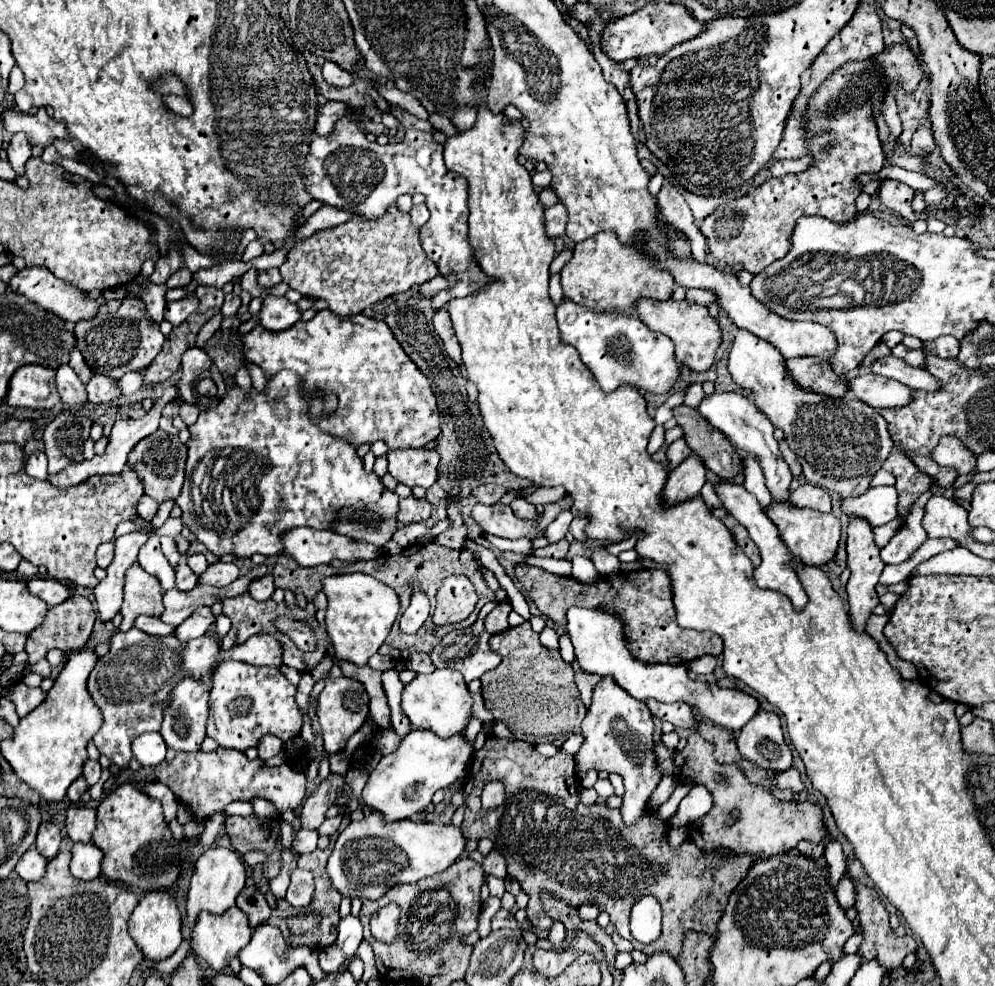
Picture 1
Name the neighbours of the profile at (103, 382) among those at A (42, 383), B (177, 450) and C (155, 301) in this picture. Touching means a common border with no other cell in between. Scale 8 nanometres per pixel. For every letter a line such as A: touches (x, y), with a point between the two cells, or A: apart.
A: apart
B: apart
C: apart

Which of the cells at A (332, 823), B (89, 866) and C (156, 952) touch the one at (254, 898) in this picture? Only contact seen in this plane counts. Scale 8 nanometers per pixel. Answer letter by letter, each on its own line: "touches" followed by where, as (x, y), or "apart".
A: apart
B: apart
C: apart

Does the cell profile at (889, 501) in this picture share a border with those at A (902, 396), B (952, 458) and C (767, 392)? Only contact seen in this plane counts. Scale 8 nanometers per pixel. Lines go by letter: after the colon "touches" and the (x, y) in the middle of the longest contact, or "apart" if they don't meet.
A: apart
B: apart
C: touches (857, 495)

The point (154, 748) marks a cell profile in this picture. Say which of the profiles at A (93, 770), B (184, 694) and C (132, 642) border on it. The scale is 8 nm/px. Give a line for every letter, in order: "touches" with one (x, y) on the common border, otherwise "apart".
A: apart
B: touches (163, 739)
C: touches (137, 737)

